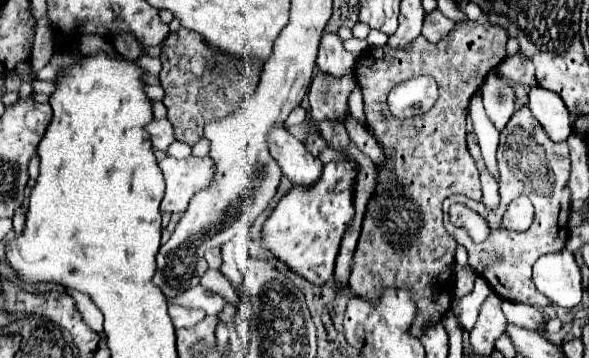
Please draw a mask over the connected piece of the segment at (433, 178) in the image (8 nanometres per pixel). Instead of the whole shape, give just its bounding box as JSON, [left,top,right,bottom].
[348,20,508,338]

